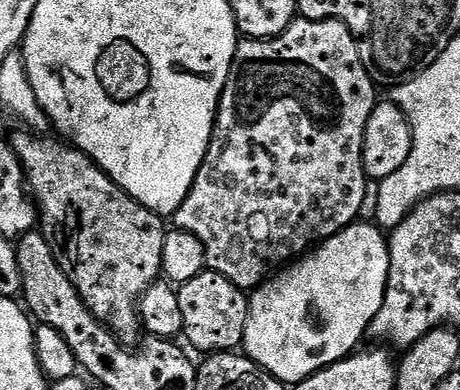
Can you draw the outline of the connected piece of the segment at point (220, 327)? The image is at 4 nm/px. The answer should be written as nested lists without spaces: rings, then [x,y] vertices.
[[[206,270],[191,282],[177,288],[179,307],[183,314],[184,339],[189,339],[190,349],[198,348],[201,354],[233,352],[245,343],[245,327],[249,313],[249,296],[246,289],[235,286],[223,274]]]

